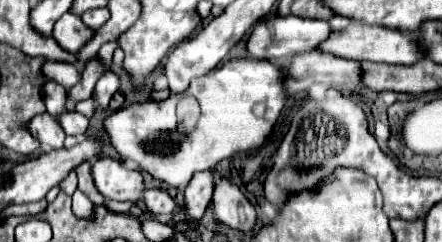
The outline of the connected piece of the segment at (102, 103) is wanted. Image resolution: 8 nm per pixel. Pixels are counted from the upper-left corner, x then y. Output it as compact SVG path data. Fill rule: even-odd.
M105 71L101 75L101 79L97 81L97 87L93 91L93 97L95 97L95 103L103 109L107 109L109 101L111 101L111 95L119 89L119 75L113 73L113 71Z

